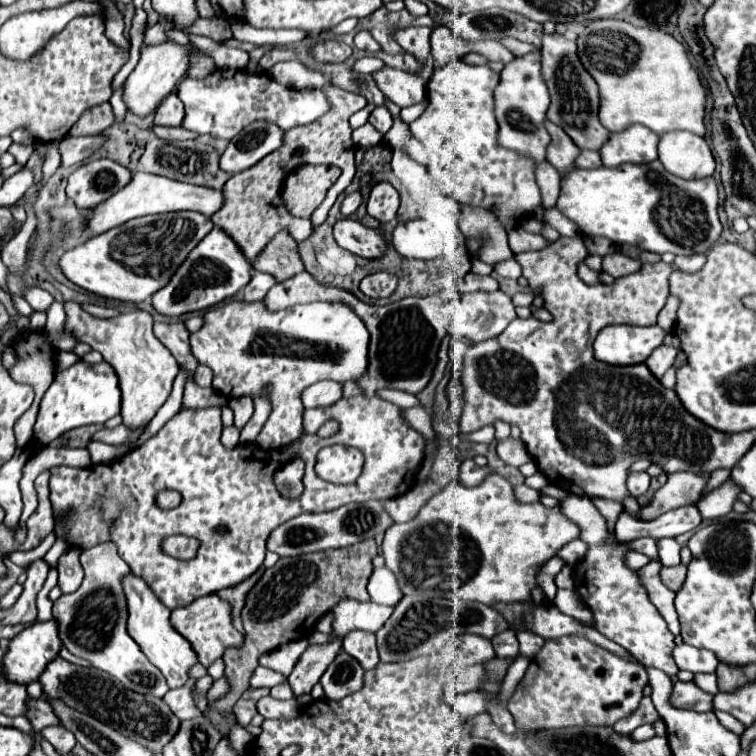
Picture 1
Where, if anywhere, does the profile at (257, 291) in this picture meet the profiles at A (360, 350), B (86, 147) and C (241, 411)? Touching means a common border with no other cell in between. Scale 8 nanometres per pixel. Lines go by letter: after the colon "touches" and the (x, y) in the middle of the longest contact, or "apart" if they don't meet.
A: touches (248, 301)
B: apart
C: apart

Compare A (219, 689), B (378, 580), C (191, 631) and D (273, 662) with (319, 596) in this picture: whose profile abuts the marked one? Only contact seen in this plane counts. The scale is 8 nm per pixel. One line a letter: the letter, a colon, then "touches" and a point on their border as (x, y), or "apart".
A: touches (226, 691)
B: touches (367, 584)
C: touches (234, 647)
D: touches (279, 646)

